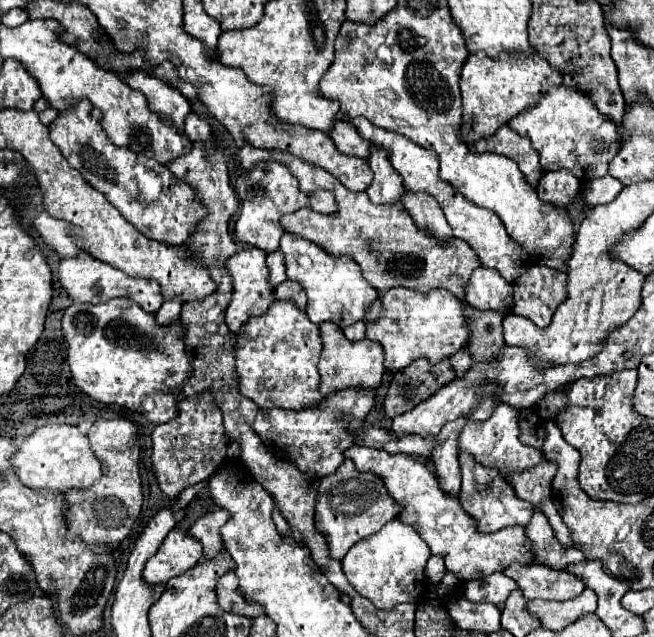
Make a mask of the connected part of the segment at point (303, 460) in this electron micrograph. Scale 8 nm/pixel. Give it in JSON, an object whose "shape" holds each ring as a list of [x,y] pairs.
{"shape":[[[346,391],[346,395],[326,395],[326,403],[330,403],[330,407],[326,409],[318,407],[318,411],[286,411],[286,409],[262,411],[260,409],[252,423],[252,429],[274,455],[286,459],[288,463],[296,465],[304,473],[326,477],[334,473],[338,465],[344,461],[342,451],[354,445],[350,435],[346,435],[346,427],[342,427],[342,423],[334,419],[338,407],[342,407],[342,411],[354,413],[356,419],[364,419],[374,405],[374,395],[354,395],[354,391]]]}

